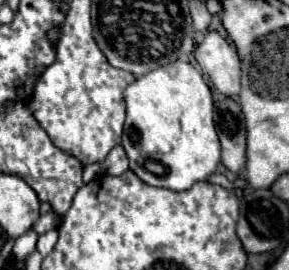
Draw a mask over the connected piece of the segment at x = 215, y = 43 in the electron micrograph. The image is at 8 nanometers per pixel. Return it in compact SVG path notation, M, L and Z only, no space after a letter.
M207 32L203 42L195 48L195 58L203 74L213 82L213 86L225 96L239 94L241 62L233 44L229 44L221 34Z

